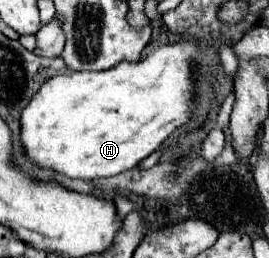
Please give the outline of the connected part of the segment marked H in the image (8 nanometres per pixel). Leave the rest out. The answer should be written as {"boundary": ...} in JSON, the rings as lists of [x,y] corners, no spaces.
{"boundary":[[[179,41],[165,47],[155,47],[139,63],[121,63],[107,71],[81,71],[53,77],[41,85],[27,107],[21,111],[21,143],[27,159],[41,167],[53,169],[71,179],[93,181],[113,177],[137,167],[145,157],[181,127],[193,107],[193,77],[191,67],[199,61],[195,43]]]}

